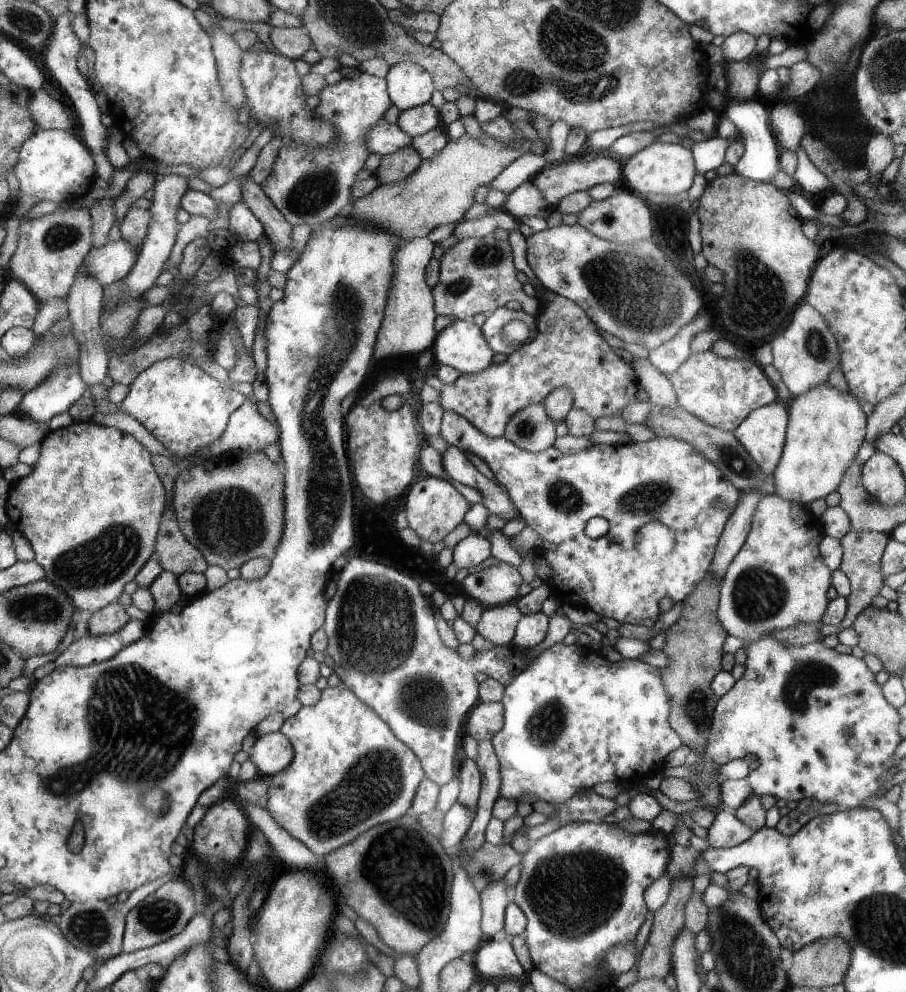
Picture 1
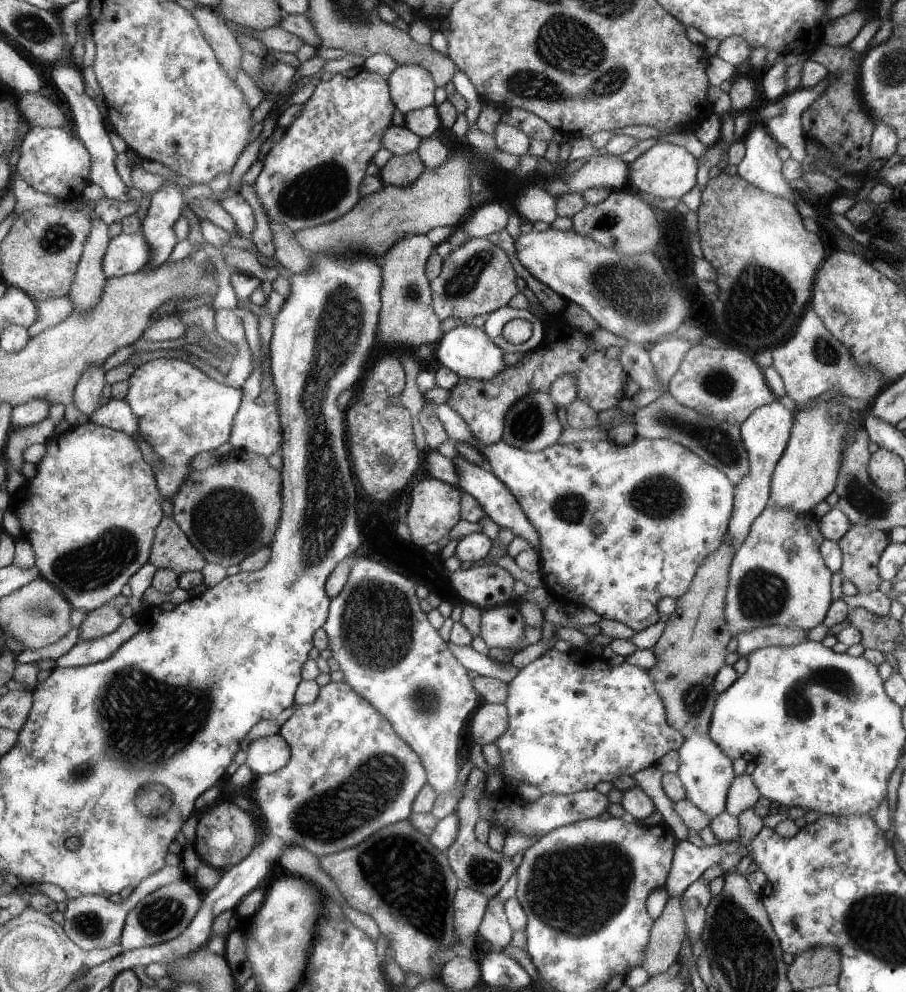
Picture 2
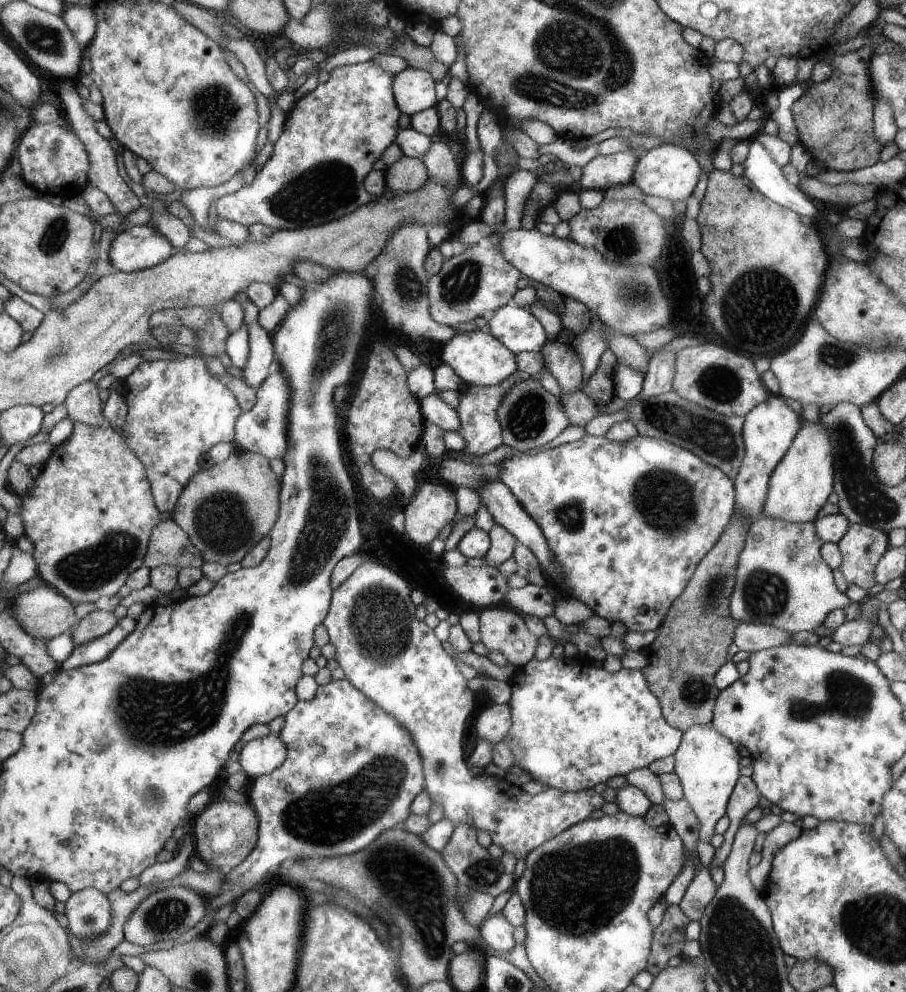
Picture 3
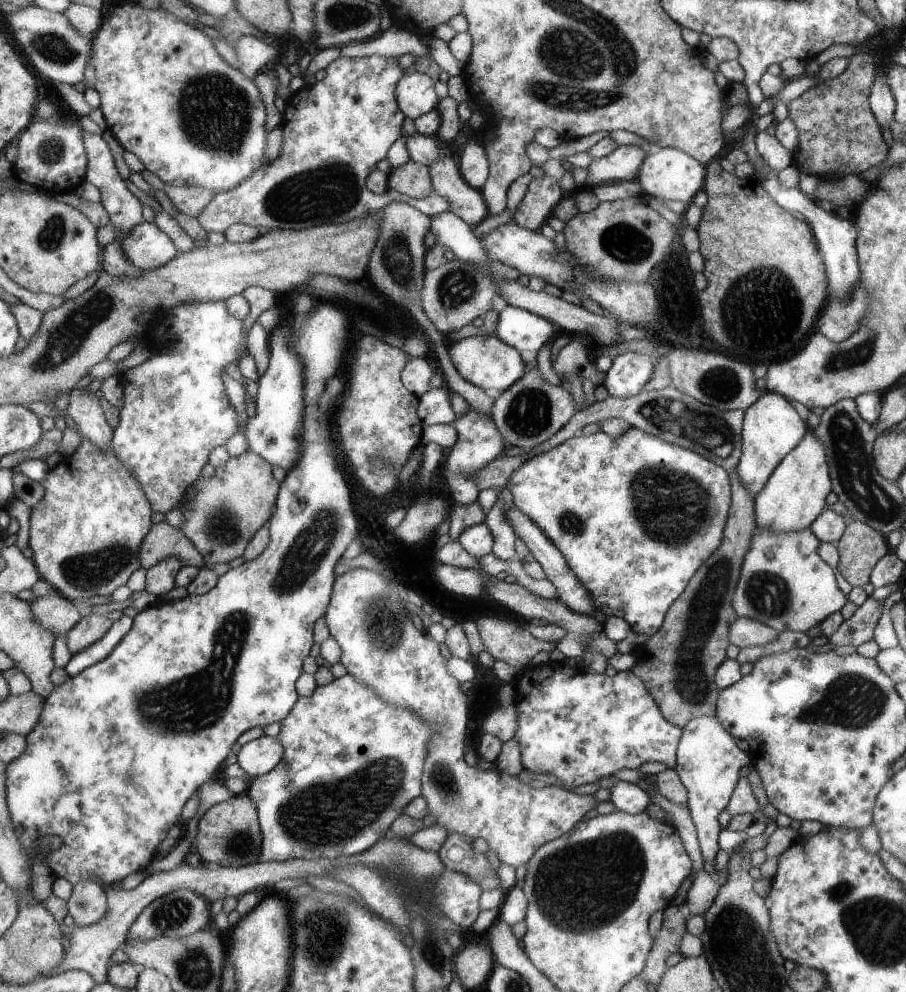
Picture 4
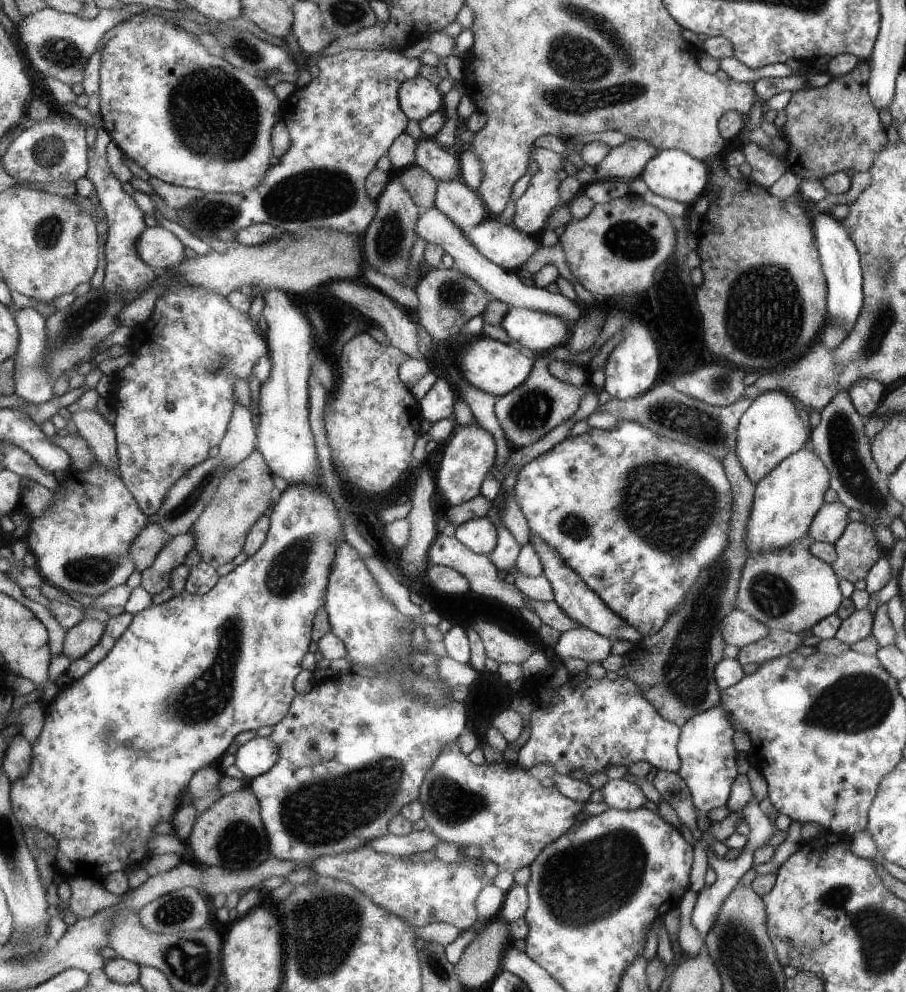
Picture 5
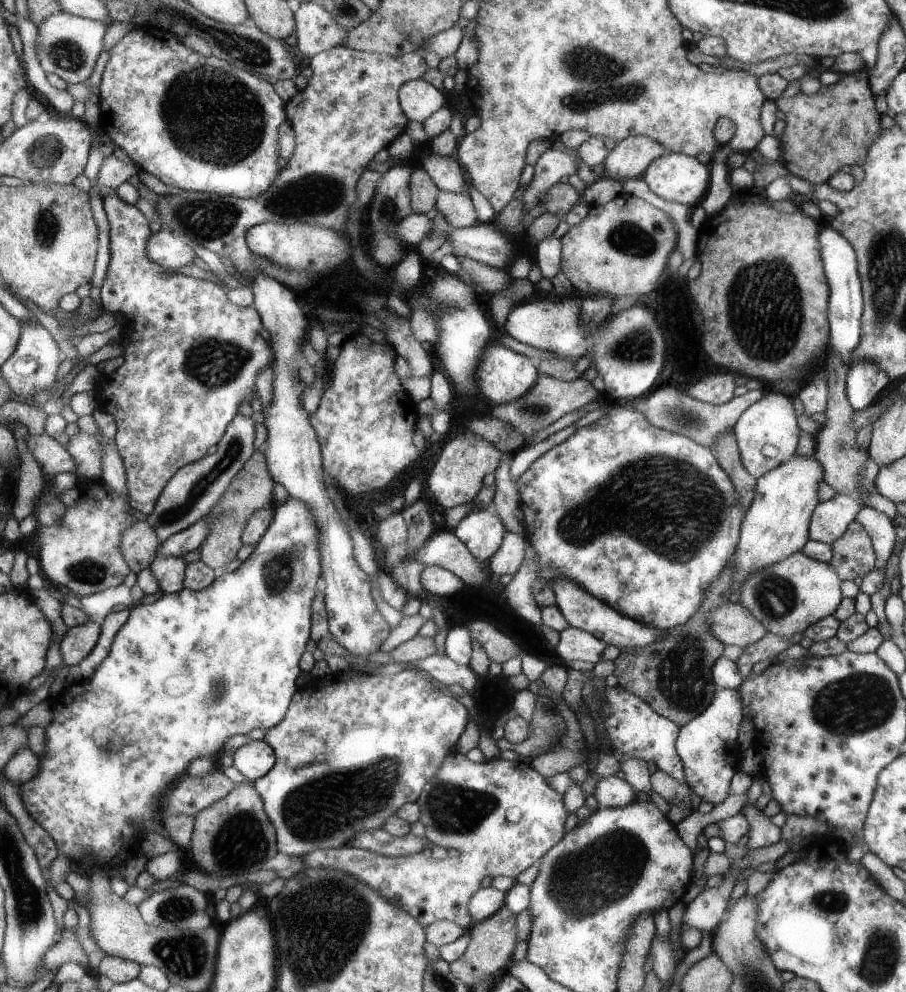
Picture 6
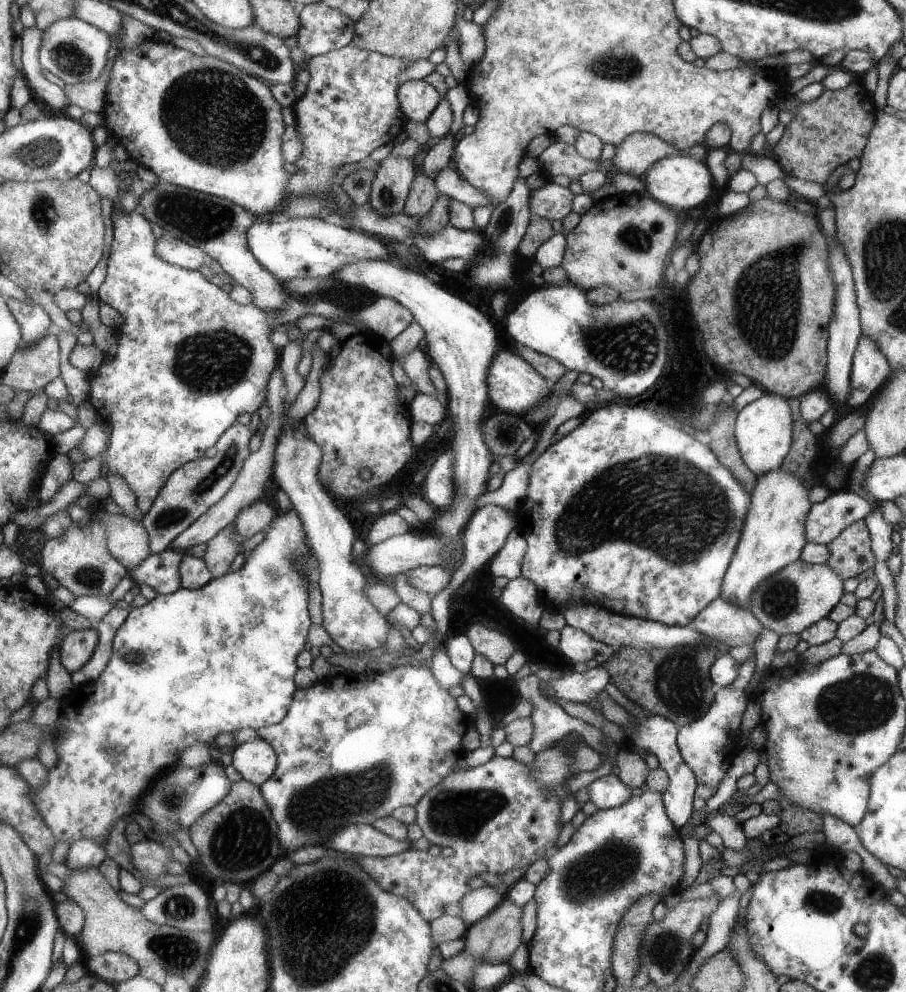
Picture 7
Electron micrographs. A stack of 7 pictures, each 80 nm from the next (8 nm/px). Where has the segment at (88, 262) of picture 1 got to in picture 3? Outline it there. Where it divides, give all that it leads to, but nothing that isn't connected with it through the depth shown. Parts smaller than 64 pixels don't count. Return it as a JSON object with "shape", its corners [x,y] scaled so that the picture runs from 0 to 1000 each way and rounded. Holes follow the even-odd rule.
{"shape":[[[164,225],[134,233],[123,245],[121,261],[128,273],[146,275],[183,263],[191,256],[188,242]]]}

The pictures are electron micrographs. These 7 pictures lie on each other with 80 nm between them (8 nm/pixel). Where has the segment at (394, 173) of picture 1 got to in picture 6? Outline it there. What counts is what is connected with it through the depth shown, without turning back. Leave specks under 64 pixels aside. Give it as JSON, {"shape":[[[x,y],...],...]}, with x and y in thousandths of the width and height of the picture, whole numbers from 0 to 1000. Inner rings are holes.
{"shape":[[[458,169],[455,171],[455,209],[458,215],[478,216],[482,208],[485,192],[472,171]]]}

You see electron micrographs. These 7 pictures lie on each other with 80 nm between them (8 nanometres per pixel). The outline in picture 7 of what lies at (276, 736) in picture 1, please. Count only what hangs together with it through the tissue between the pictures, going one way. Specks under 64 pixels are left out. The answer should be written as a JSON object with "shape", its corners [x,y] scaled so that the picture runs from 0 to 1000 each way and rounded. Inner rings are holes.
{"shape":[[[287,742],[259,753],[256,762],[256,771],[267,784],[284,792],[296,787],[307,771],[306,757]]]}

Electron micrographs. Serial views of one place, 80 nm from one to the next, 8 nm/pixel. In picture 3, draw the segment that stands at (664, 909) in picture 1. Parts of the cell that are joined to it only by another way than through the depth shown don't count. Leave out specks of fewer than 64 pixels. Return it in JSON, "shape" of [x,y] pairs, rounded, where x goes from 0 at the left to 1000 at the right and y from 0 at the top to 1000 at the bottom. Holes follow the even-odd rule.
{"shape":[[[748,911],[735,912],[730,929],[720,938],[720,954],[711,976],[719,984],[736,976],[741,964],[751,964],[756,933],[760,928]]]}

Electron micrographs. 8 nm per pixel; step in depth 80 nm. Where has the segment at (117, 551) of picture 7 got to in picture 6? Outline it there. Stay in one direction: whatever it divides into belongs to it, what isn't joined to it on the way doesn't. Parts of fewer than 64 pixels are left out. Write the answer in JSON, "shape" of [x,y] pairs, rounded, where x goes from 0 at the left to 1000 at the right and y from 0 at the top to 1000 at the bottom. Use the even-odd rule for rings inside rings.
{"shape":[[[151,525],[137,536],[134,552],[142,571],[153,579],[169,569],[178,547],[173,535],[164,527]]]}

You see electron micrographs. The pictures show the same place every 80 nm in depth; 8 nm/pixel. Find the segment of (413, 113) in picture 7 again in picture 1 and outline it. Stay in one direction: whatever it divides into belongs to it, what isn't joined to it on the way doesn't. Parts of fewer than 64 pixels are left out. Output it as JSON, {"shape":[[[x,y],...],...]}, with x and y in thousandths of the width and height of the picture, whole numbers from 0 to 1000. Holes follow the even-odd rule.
{"shape":[[[454,61],[430,68],[426,79],[434,106],[444,113],[474,104],[481,85],[472,71]]]}

